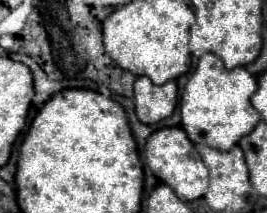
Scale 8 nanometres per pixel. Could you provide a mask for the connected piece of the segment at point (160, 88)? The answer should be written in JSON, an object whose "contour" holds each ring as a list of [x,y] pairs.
{"contour":[[[139,76],[135,80],[135,110],[137,118],[145,124],[159,122],[173,114],[177,106],[177,82],[153,84],[151,78]]]}

